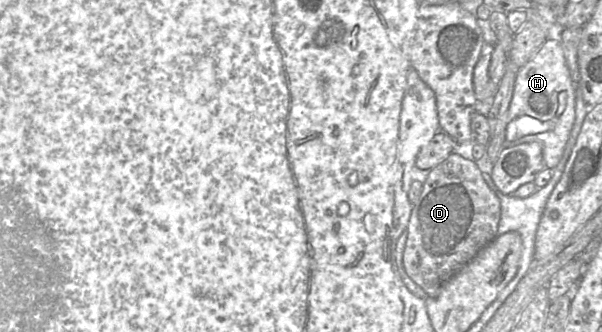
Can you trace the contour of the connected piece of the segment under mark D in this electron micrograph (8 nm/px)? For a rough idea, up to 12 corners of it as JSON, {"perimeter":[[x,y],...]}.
{"perimeter":[[457,153],[430,171],[403,258],[429,298],[497,238],[500,199]]}

